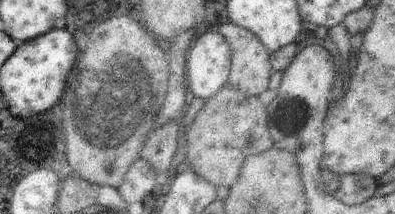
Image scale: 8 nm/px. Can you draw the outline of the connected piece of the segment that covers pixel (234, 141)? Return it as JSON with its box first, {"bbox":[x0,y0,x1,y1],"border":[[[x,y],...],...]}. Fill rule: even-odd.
{"bbox":[186,83,274,187],"border":[[[228,83],[206,100],[186,132],[186,158],[191,162],[192,171],[216,186],[231,187],[239,179],[241,166],[249,155],[274,147],[268,111],[259,96],[243,96]]]}

